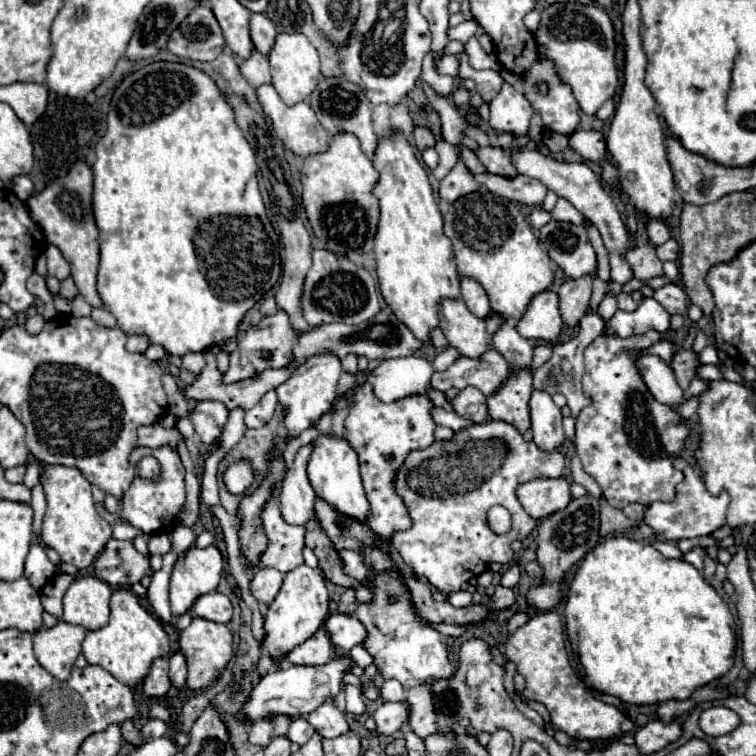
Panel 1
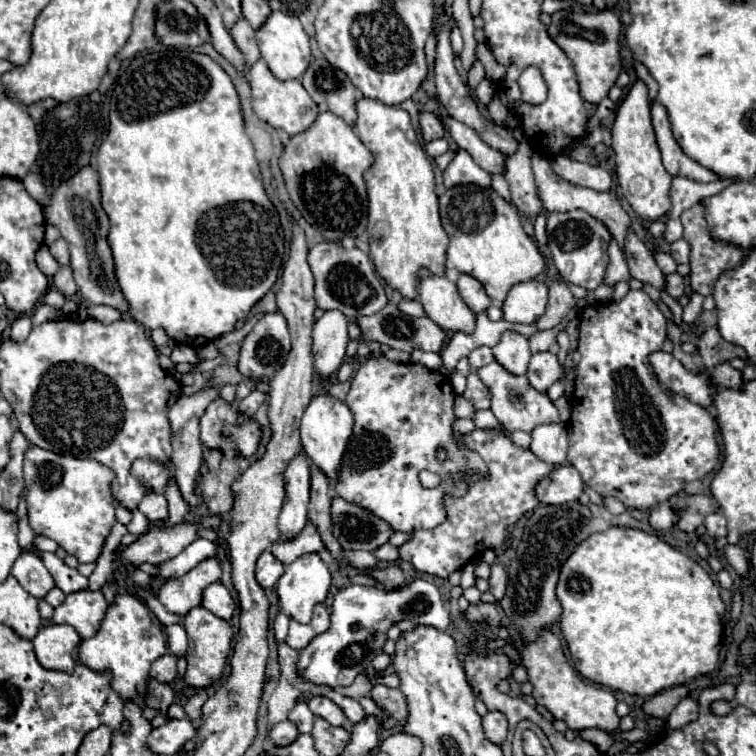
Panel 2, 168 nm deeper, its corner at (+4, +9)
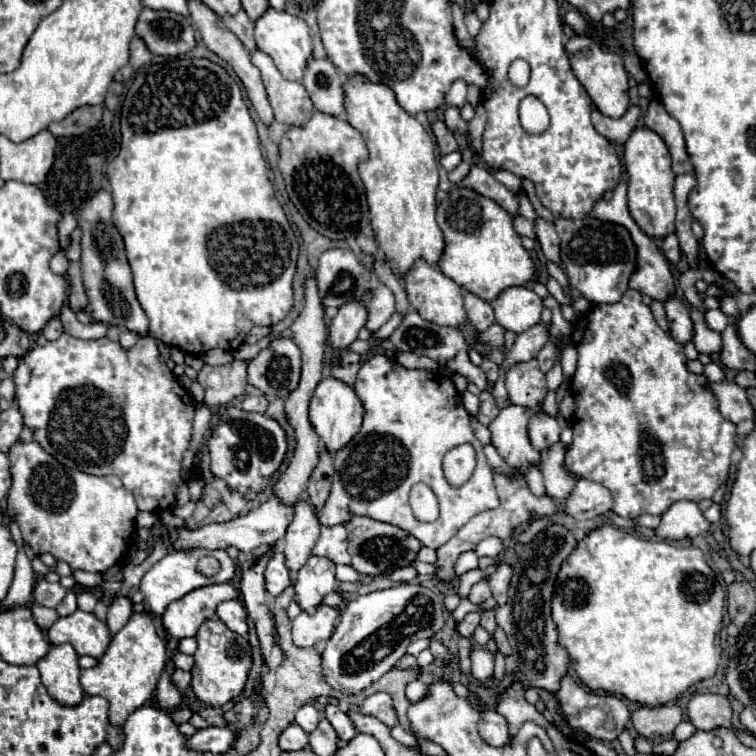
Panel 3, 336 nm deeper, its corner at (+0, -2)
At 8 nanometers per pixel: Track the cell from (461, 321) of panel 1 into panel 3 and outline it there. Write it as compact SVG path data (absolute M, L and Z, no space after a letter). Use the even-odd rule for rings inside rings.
M418 259L418 263L414 263L414 267L406 273L404 281L406 281L406 293L408 293L410 305L414 305L414 309L426 321L442 325L442 327L462 327L468 321L464 305L462 305L460 285L456 285L450 277L446 277L438 267L432 267L426 261Z

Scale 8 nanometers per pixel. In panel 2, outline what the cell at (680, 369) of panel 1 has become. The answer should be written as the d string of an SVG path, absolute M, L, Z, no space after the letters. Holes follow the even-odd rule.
M706 328L706 332L700 336L698 342L698 356L702 358L706 370L712 370L732 358L742 358L746 360L746 352L742 348L738 348L736 344L730 344L726 340L722 340L722 336L718 336L718 328Z

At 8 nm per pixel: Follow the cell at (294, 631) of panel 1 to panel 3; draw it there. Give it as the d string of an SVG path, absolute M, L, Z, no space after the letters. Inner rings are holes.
M310 557L294 581L294 601L308 615L334 591L334 563L326 557Z

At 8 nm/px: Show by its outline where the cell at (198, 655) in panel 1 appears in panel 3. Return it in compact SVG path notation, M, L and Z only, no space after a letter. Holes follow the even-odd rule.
M210 617L202 623L198 635L198 649L194 653L194 667L192 667L192 691L194 695L212 705L212 707L222 707L230 699L238 697L244 689L248 669L252 665L252 653L250 653L250 643L244 635L238 635L230 631L220 619Z

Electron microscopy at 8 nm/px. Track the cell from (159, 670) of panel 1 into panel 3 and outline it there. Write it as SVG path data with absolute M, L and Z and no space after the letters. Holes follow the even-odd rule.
M172 669L172 673L170 673L170 681L182 691L182 689L186 689L188 685L190 685L190 673L186 673L186 671L180 671L180 669Z

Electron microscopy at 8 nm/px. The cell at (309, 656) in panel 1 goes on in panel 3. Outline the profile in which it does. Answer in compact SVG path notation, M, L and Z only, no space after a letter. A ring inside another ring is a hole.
M322 605L314 615L306 615L304 611L292 621L292 641L296 647L316 647L322 641L330 639L334 631L334 623L338 617L338 609Z

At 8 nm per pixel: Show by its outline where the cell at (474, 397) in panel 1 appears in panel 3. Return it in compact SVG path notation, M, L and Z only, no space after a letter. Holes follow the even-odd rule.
M482 391L478 397L480 397L480 409L478 409L478 415L476 415L476 417L480 419L480 423L488 425L488 423L500 413L500 409L498 409L496 399L492 397L492 393Z

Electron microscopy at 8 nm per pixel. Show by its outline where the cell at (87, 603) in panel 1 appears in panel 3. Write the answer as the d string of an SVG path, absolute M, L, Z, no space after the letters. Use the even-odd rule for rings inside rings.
M74 611L68 617L60 617L50 629L48 639L52 645L70 643L78 655L102 657L110 643L110 629L106 621L100 621L94 613Z

